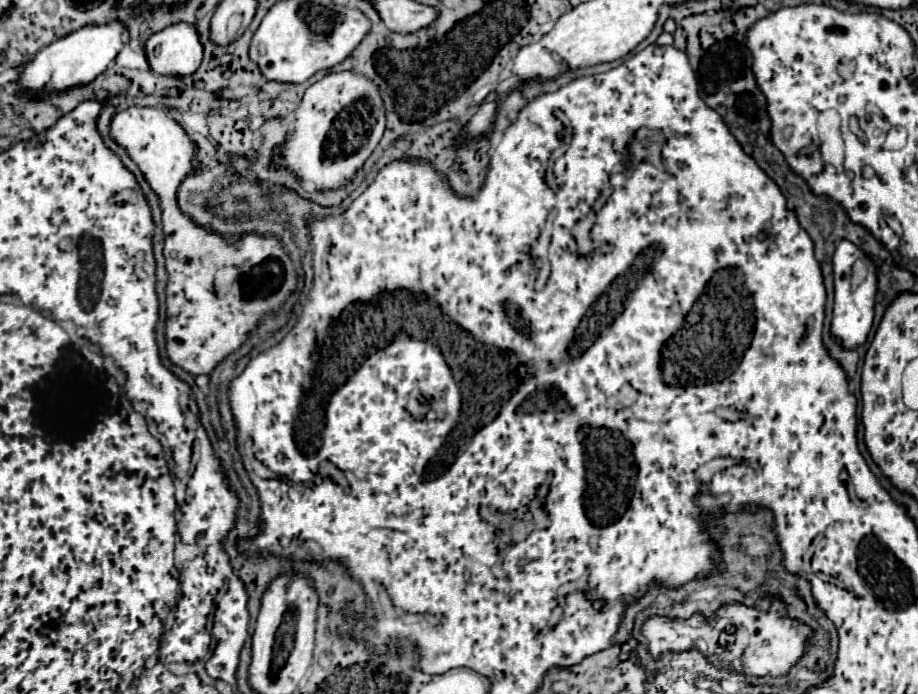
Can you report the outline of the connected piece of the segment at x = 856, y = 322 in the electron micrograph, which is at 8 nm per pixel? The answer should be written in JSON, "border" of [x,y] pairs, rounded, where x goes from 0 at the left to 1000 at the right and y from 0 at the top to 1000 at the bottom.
{"border":[[[918,344],[907,367],[907,396],[910,396],[910,439],[905,460],[905,480],[923,503],[934,503],[942,494],[944,480],[951,468],[951,439],[955,422],[955,382],[942,367],[931,350]]]}

